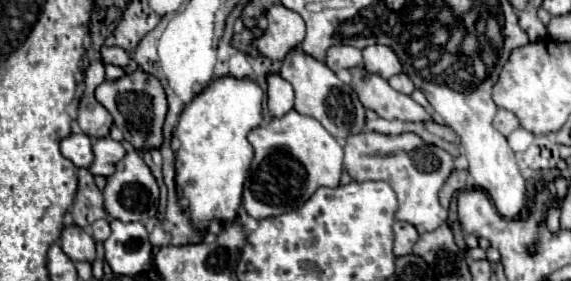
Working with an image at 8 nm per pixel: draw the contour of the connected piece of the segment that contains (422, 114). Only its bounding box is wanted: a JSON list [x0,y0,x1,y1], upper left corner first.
[351,68,431,122]

